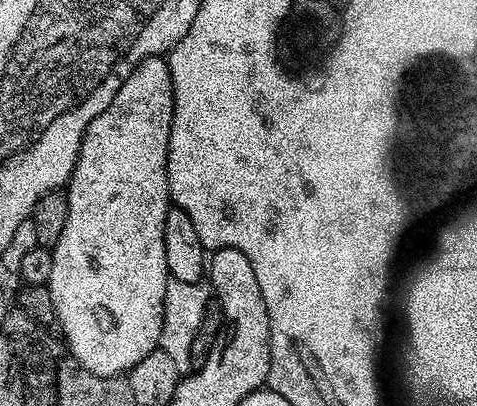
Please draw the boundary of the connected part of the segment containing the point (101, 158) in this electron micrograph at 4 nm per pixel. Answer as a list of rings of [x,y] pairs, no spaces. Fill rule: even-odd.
[[[155,55],[149,59],[143,59],[136,66],[134,73],[126,77],[122,89],[110,101],[110,105],[86,129],[80,146],[80,156],[72,170],[66,184],[68,196],[68,212],[66,213],[66,229],[62,229],[62,237],[58,237],[58,245],[51,248],[54,257],[54,269],[50,269],[50,281],[46,284],[56,310],[54,319],[60,322],[59,334],[63,342],[68,344],[68,350],[90,373],[95,375],[123,376],[132,370],[142,357],[157,350],[160,346],[160,334],[162,333],[162,317],[164,316],[164,298],[166,297],[166,285],[169,281],[168,266],[166,265],[166,241],[164,230],[166,229],[166,217],[170,210],[170,192],[168,190],[168,146],[170,145],[170,125],[174,117],[174,89],[172,88],[172,74],[168,68],[167,58]]]

